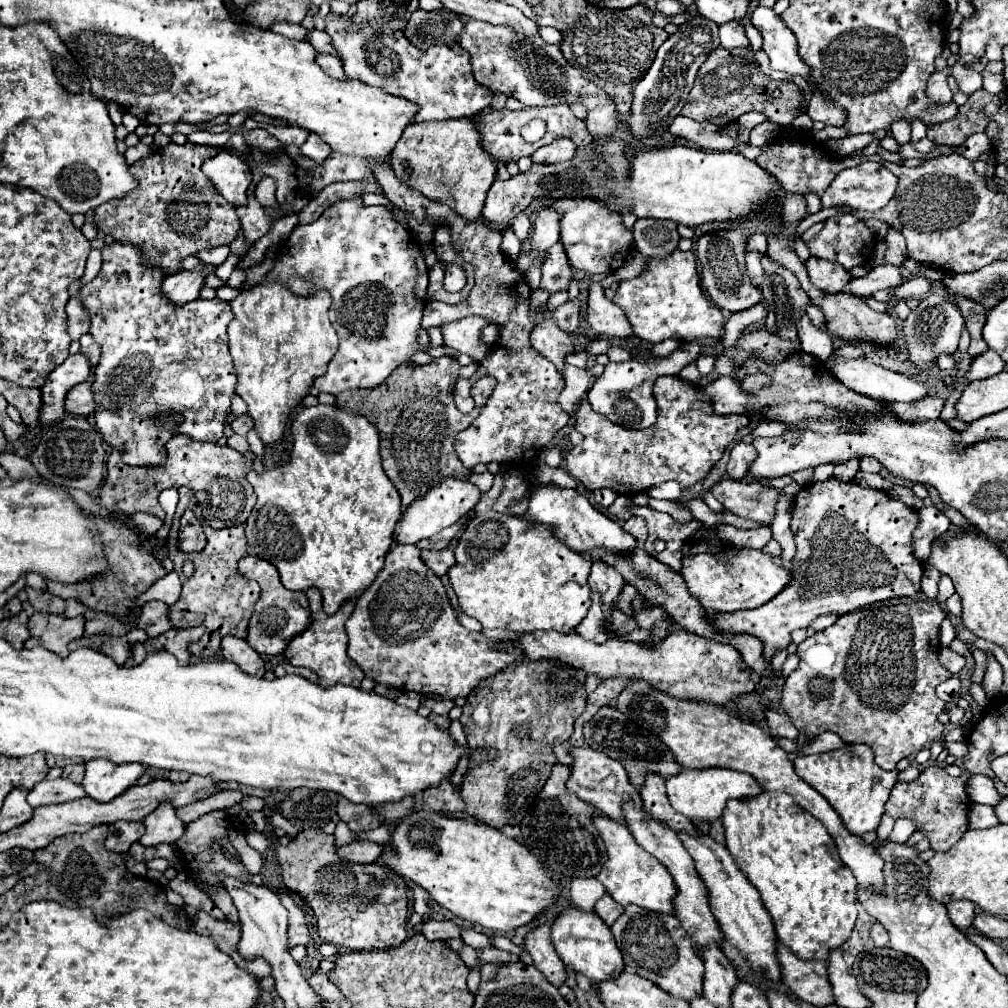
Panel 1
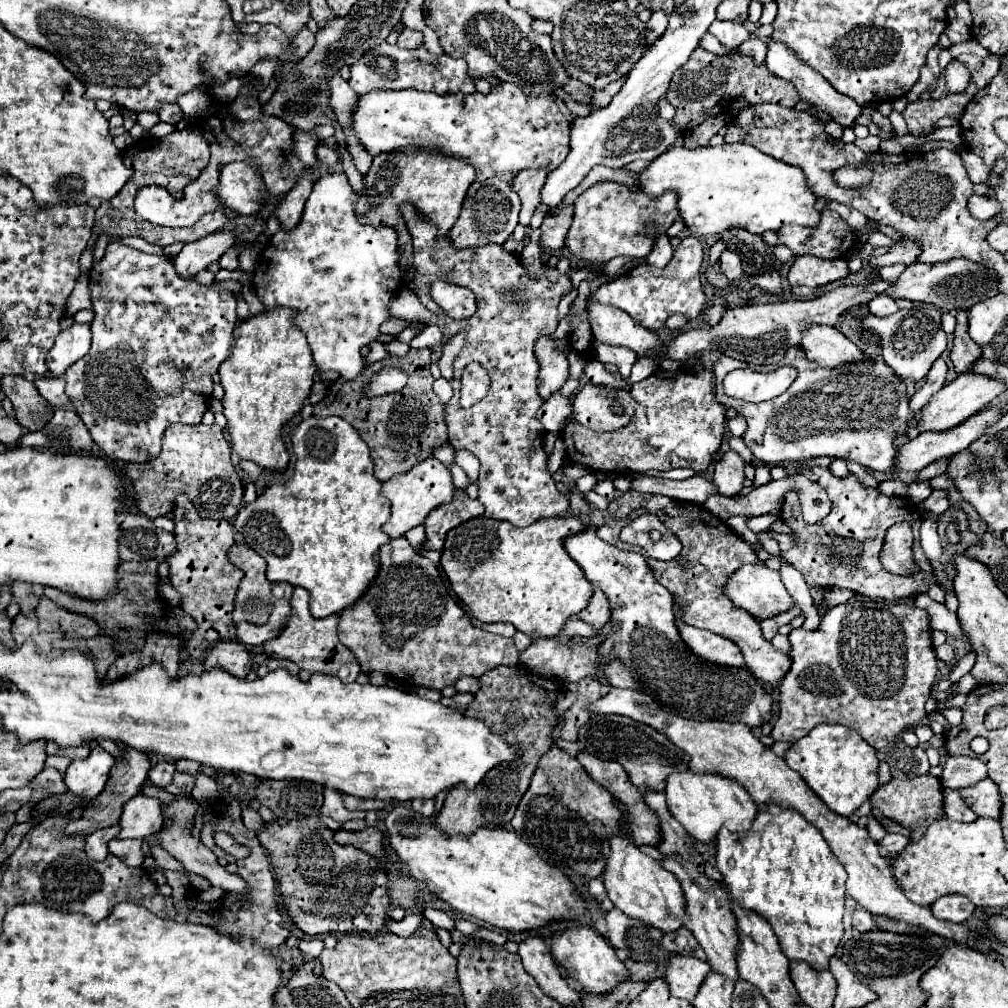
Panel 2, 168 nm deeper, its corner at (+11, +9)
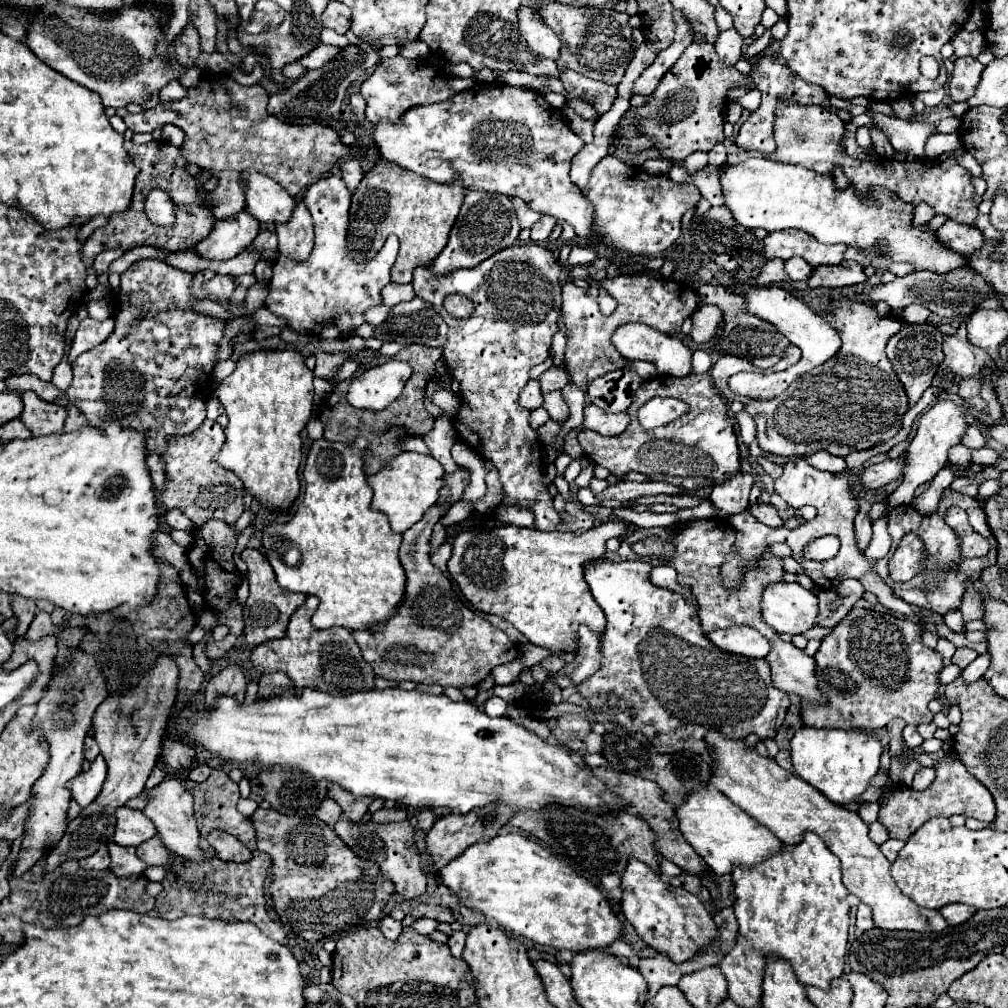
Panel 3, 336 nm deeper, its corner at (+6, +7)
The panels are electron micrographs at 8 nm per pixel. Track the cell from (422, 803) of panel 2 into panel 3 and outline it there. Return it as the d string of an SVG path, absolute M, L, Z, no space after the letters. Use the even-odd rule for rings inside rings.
M423 809L423 811L417 815L417 827L419 827L421 831L429 831L429 829L433 827L433 823L435 823L435 815L433 815L431 809Z

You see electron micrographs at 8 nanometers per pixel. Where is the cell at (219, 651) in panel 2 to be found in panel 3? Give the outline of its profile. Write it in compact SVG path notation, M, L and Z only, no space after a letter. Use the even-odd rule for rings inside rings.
M229 665L219 675L211 677L205 687L205 709L213 709L213 701L221 697L221 693L229 693L229 697L235 697L235 701L245 699L245 687L247 679L243 675L243 669L237 665Z

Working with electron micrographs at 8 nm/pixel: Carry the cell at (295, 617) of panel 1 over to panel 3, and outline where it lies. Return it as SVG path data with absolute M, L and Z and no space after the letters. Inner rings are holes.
M245 549L243 551L243 561L247 563L247 581L249 581L249 599L243 607L243 619L245 619L245 641L249 645L261 645L265 641L271 639L281 639L285 637L287 631L287 623L291 619L291 615L295 613L295 609L299 609L299 605L307 599L303 593L291 593L285 591L277 585L275 581L275 573L273 567L269 565L269 561L263 557L263 553L259 553L257 549Z

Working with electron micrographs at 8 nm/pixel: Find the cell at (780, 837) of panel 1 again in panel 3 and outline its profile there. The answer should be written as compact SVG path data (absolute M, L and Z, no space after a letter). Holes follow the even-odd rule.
M805 833L799 845L783 845L779 855L755 865L753 869L735 867L731 873L735 881L735 915L739 921L739 933L747 937L763 957L785 959L801 985L829 989L833 979L843 975L847 929L849 929L849 905L847 889L841 881L839 859L827 849L827 845L815 833Z

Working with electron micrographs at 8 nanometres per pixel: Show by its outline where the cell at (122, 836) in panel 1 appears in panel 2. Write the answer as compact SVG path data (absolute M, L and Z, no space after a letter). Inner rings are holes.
M114 825L114 827L98 829L92 835L88 835L88 839L86 839L88 857L92 857L96 861L102 861L108 855L108 841L114 839L118 833L120 833L120 825Z

